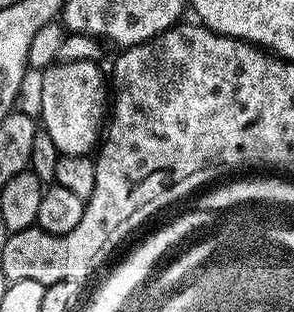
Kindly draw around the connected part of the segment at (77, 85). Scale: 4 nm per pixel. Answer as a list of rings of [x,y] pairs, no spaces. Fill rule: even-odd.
[[[91,61],[56,62],[44,68],[39,123],[44,134],[45,131],[49,134],[54,149],[61,155],[89,155],[102,138],[107,112],[111,107],[111,95],[107,90],[106,72],[104,75],[101,69],[101,63]]]

